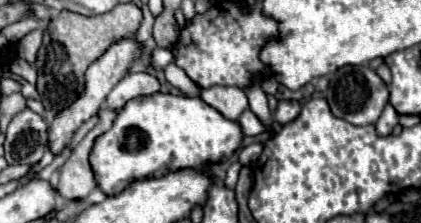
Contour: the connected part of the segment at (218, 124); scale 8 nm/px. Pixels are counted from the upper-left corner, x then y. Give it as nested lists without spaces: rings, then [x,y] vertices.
[[[150,94],[130,100],[116,116],[112,128],[98,136],[90,152],[90,166],[98,188],[116,196],[134,180],[164,176],[180,168],[198,168],[232,156],[242,144],[242,130],[202,98],[182,94]]]

